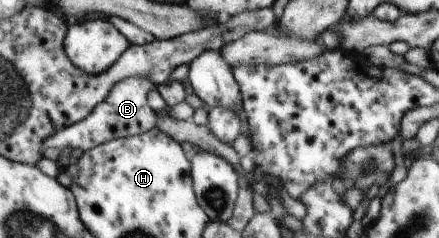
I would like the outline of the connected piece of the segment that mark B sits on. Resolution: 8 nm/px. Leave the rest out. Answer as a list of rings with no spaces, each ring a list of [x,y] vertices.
[[[146,77],[122,79],[122,81],[116,83],[115,87],[112,87],[111,95],[108,95],[106,101],[100,103],[100,106],[97,106],[95,111],[88,115],[87,119],[56,133],[44,143],[44,149],[56,148],[62,150],[69,147],[86,152],[98,147],[98,145],[116,139],[133,137],[151,131],[157,127],[158,123],[156,113],[149,103],[149,95],[157,87],[156,83],[152,83]]]

